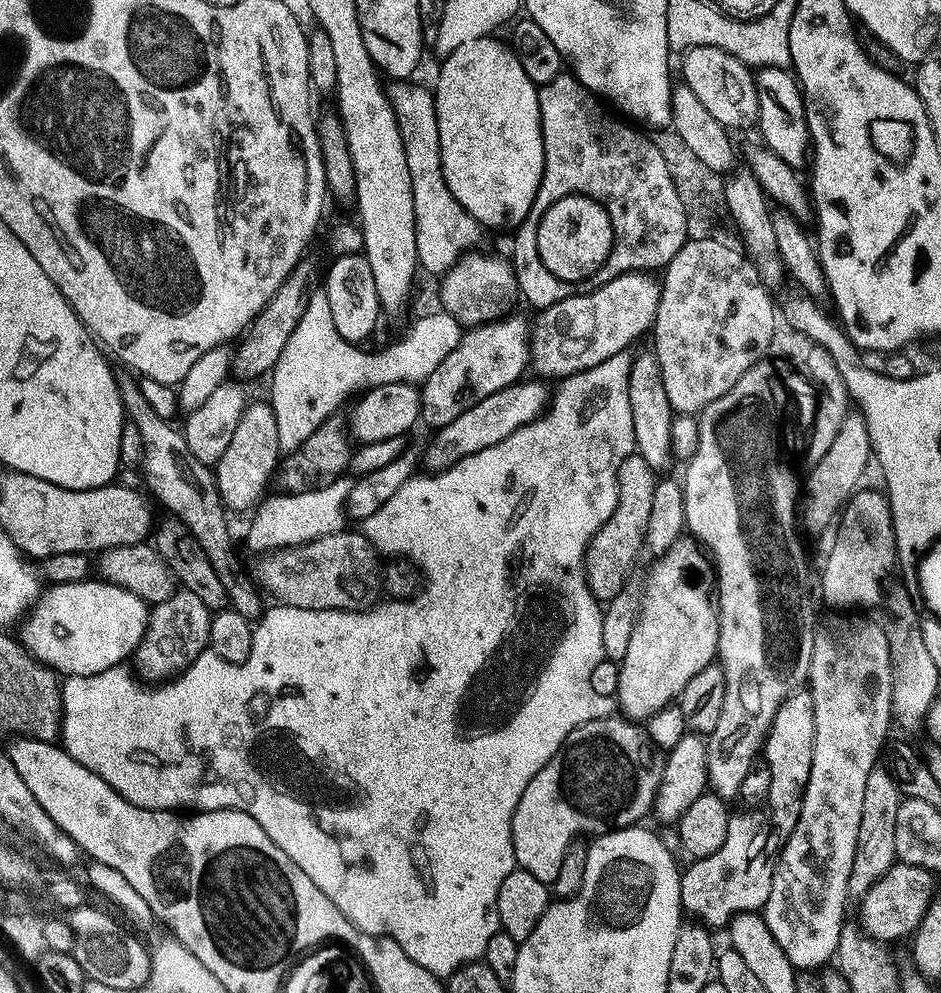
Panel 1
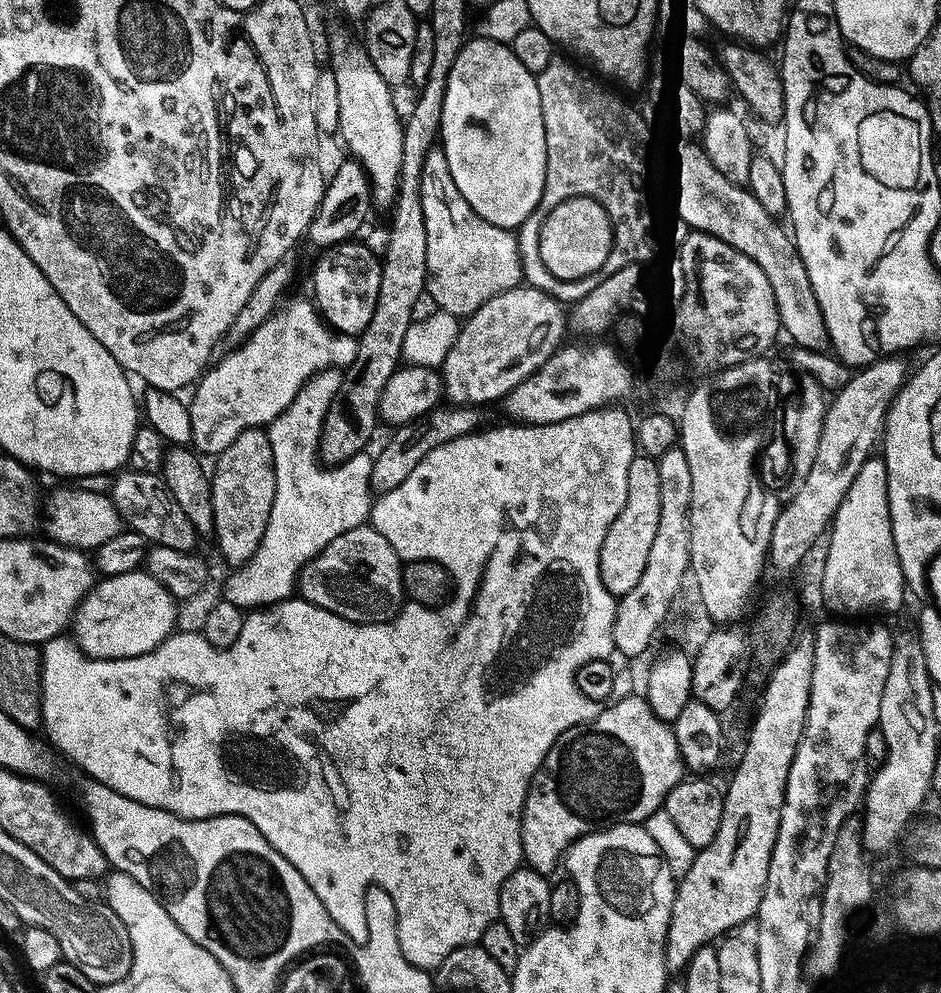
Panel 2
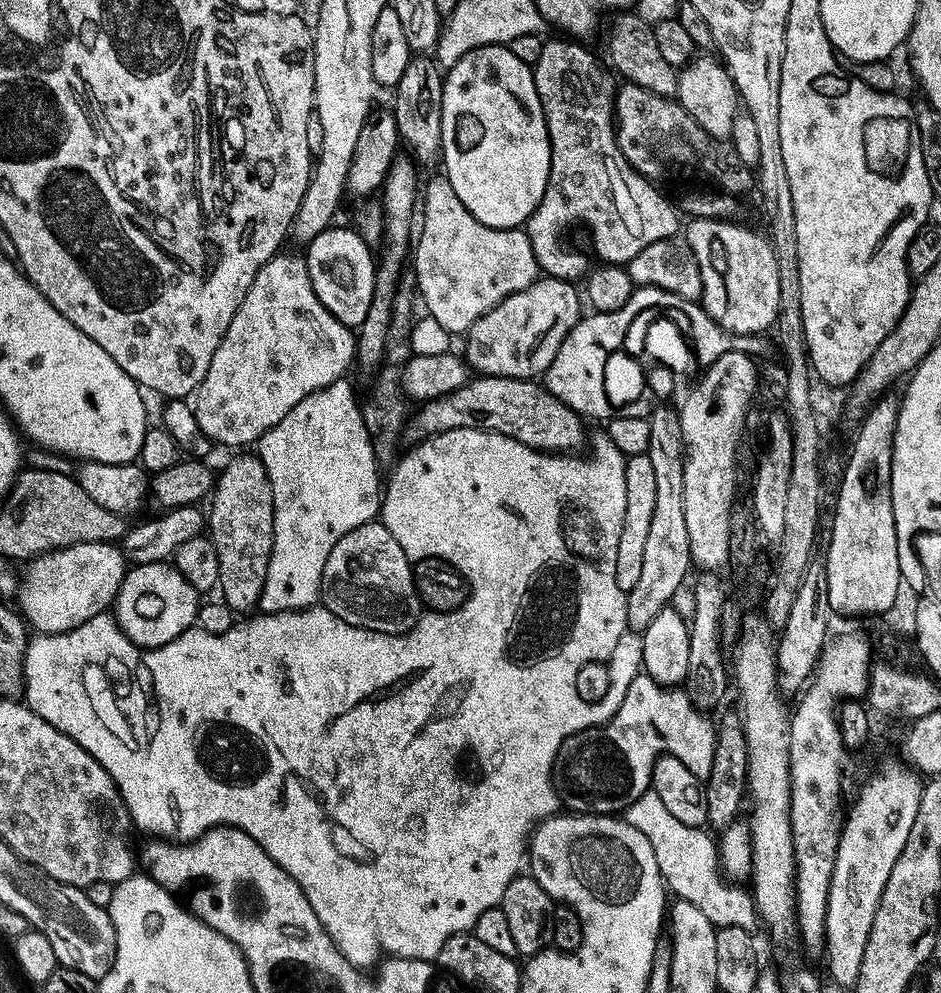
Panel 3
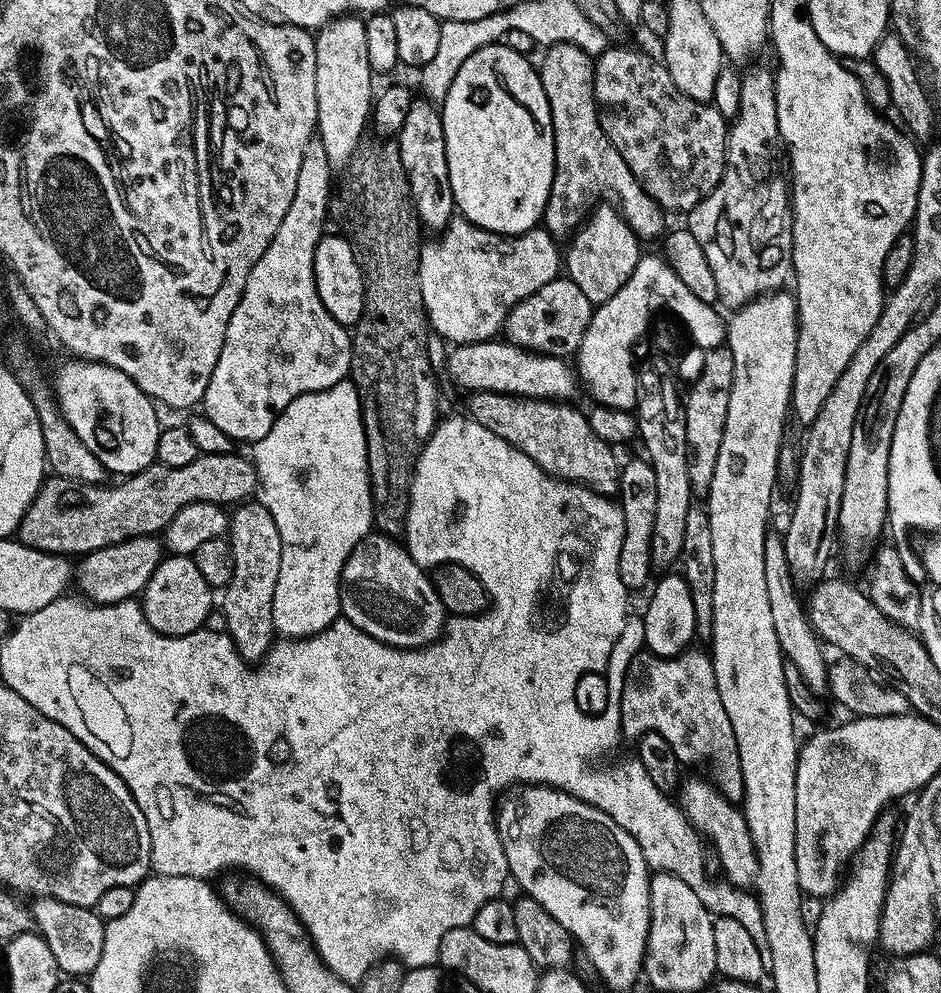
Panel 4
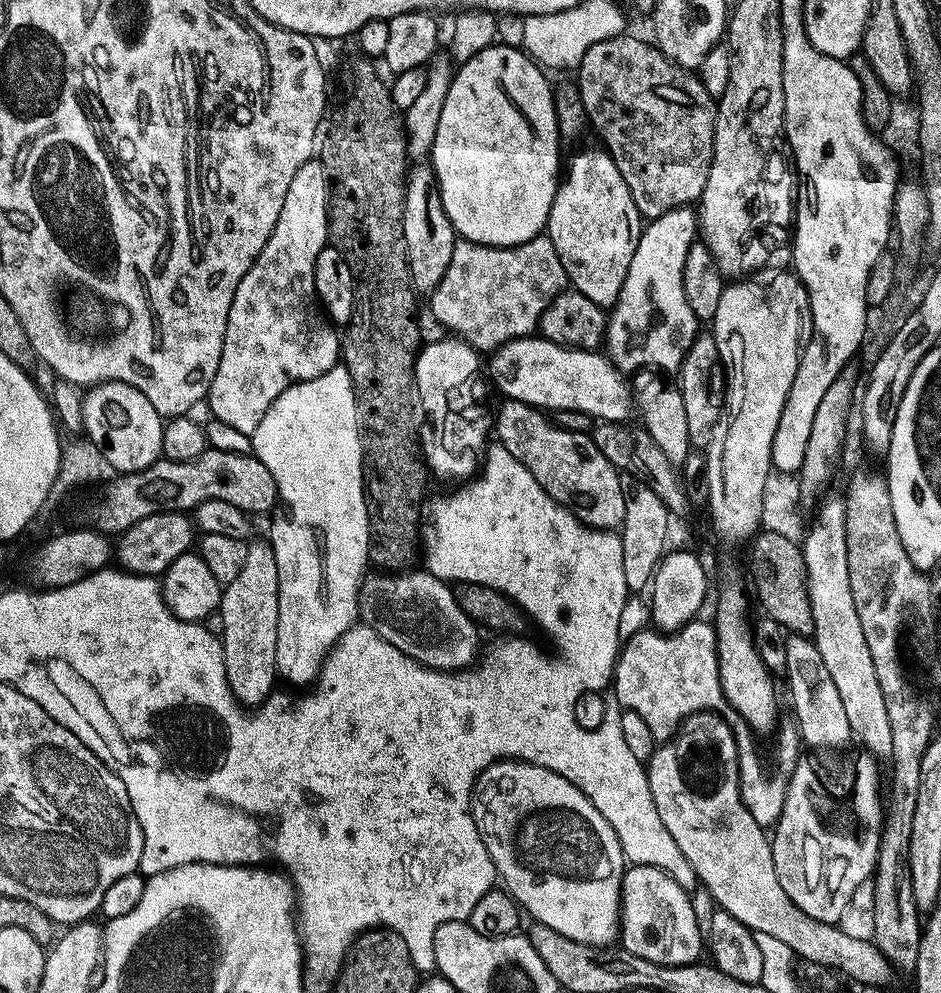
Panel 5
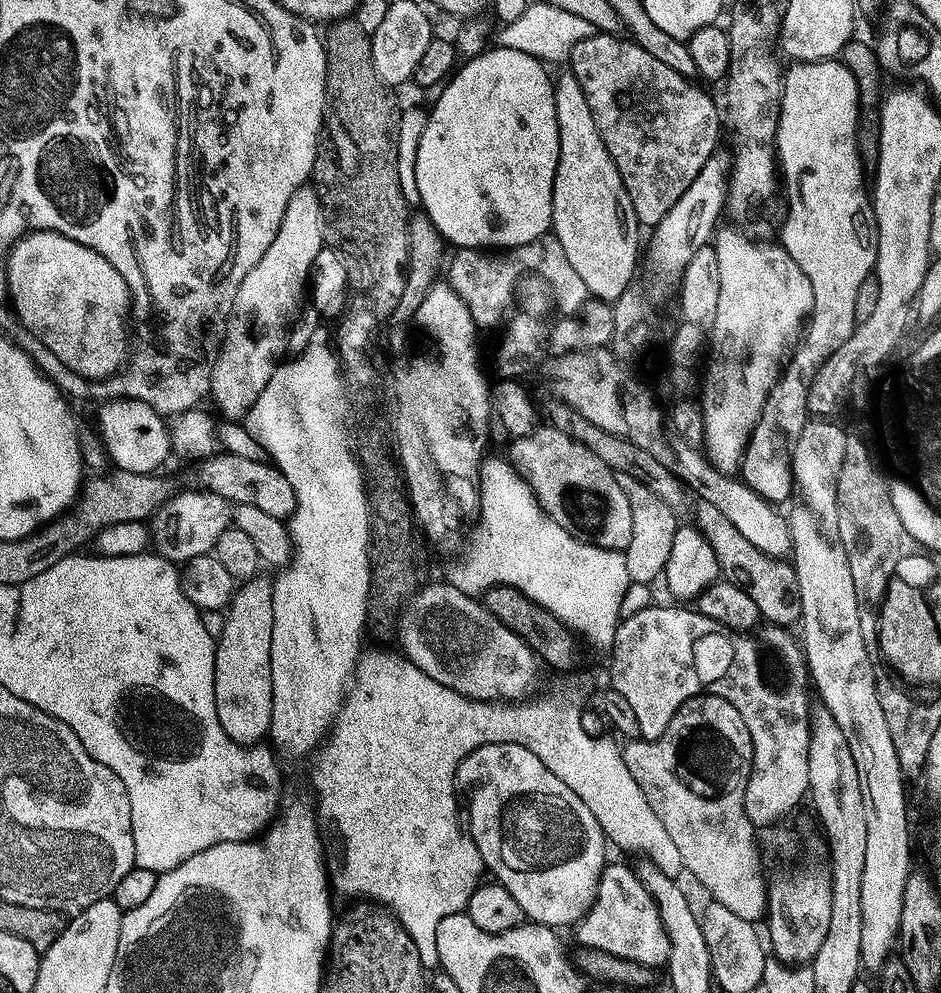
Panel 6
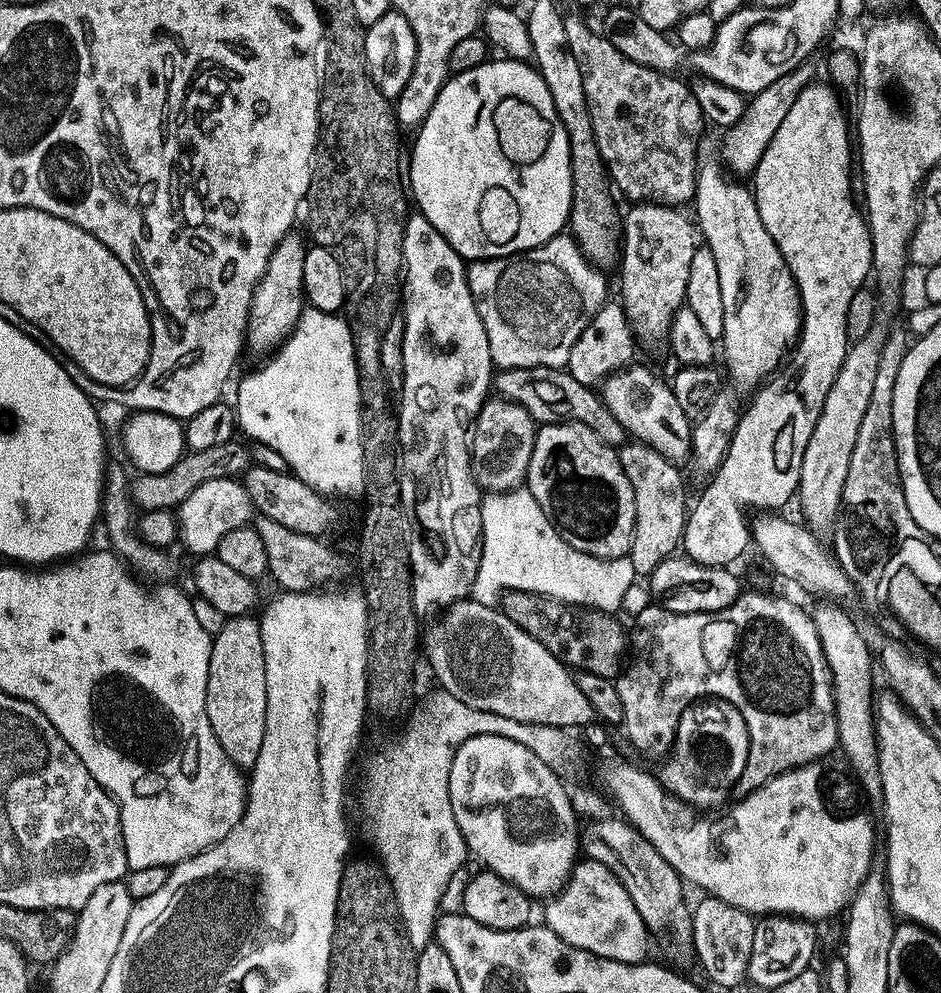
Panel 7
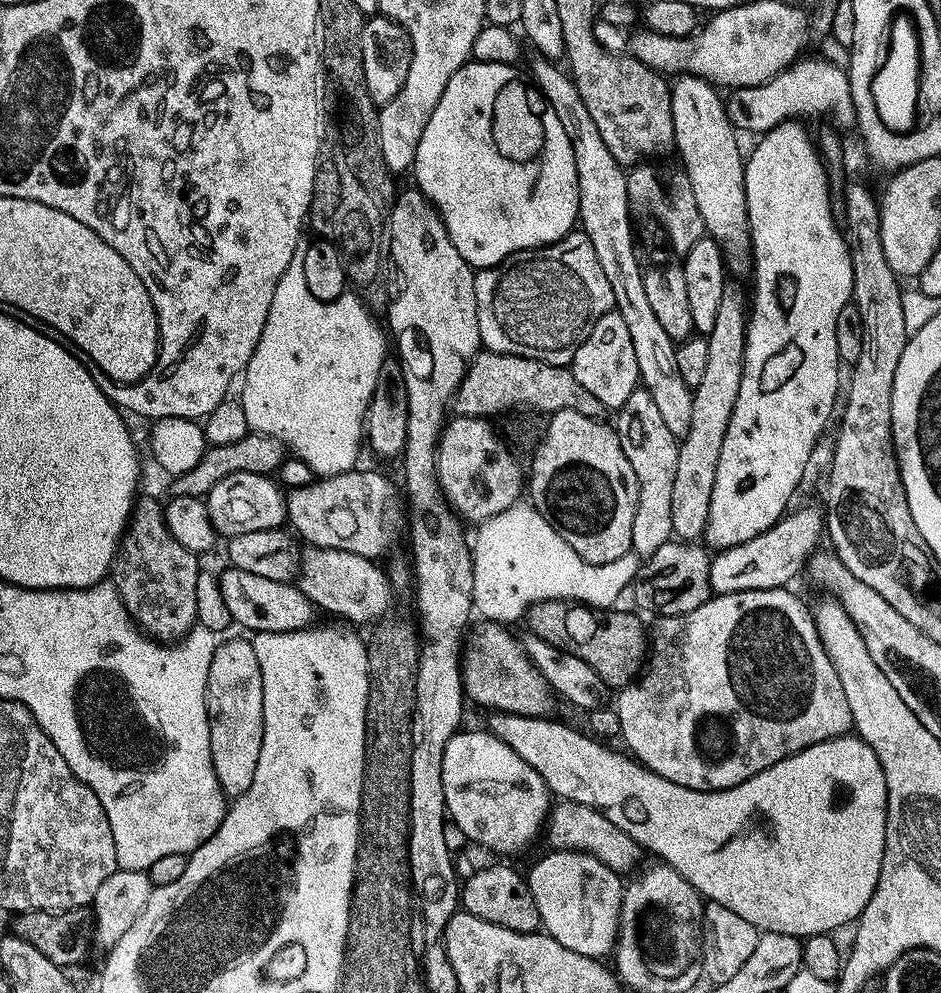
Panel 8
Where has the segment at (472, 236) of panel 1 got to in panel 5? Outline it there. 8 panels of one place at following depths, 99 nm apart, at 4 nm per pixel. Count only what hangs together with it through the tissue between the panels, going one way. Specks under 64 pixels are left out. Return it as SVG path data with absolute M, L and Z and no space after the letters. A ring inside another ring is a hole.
M546 234L535 236L525 244L517 244L515 248L495 248L489 244L457 239L449 268L430 295L432 316L444 330L467 340L477 352L491 354L506 342L533 335L540 327L540 319L548 303L565 291L569 284L566 270Z

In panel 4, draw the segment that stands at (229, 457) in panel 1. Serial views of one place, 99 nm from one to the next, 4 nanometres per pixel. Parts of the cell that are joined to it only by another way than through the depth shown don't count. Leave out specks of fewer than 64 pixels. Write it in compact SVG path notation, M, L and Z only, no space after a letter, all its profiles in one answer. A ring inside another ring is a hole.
M241 502L231 509L228 522L228 545L232 547L234 558L234 574L227 588L223 589L224 603L222 609L228 623L227 635L232 637L234 646L243 660L259 662L268 655L268 649L274 643L272 627L272 611L274 610L274 586L278 582L278 566L282 566L282 538L278 534L278 526L274 526L274 518L270 510L262 502Z

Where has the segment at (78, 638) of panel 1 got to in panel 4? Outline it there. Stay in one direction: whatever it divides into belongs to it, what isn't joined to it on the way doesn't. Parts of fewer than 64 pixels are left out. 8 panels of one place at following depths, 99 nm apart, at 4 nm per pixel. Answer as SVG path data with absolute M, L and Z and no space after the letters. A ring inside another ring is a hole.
M165 555L158 570L150 574L150 582L146 582L142 593L142 607L146 622L164 636L185 636L191 632L201 631L207 615L214 608L212 602L214 589L202 578L202 570L198 570L192 556Z

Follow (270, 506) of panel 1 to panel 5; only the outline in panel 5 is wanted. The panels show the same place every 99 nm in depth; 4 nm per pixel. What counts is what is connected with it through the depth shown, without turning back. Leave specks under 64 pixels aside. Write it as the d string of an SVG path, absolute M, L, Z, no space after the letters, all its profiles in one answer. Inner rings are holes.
M324 378L319 382L313 382L307 380L301 384L291 384L287 390L282 394L278 394L278 398L270 406L270 410L266 410L266 414L262 418L262 422L258 422L258 432L254 436L254 444L259 449L258 455L261 460L264 461L266 470L270 470L270 474L274 474L274 482L276 483L276 498L278 501L278 507L271 513L270 519L272 519L272 537L270 537L270 543L274 550L274 558L278 562L278 650L276 651L276 671L281 681L289 680L292 684L308 684L311 685L319 676L321 667L324 663L324 659L328 657L328 651L333 648L338 641L342 638L342 634L346 630L350 630L352 625L357 623L358 609L360 607L360 585L364 583L366 575L366 569L370 564L370 541L368 538L368 501L366 499L366 489L364 486L364 461L362 459L364 455L364 444L360 440L360 419L356 413L356 391L350 386L346 387L345 381L332 380L333 378Z

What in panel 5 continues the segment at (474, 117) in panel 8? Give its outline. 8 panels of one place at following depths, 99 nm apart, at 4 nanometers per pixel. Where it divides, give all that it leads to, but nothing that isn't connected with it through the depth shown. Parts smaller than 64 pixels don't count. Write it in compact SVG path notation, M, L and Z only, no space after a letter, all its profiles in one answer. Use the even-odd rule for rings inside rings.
M499 42L474 54L472 58L455 69L449 94L446 95L445 106L442 108L442 116L438 121L438 130L434 135L430 165L436 173L436 184L441 194L442 206L445 207L446 216L453 224L453 230L459 239L469 240L475 244L489 244L495 248L515 248L517 244L525 244L527 240L533 240L535 236L545 231L557 190L558 177L562 172L562 158L560 162L562 137L556 121L554 88L553 85L548 85L544 74L546 74L545 69L536 60L530 58L528 52L519 48L507 48L505 44Z

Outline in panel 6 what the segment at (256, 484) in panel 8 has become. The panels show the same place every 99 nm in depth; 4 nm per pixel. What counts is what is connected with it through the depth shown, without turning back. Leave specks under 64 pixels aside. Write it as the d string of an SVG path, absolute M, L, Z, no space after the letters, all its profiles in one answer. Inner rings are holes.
M207 490L177 491L150 520L150 544L155 555L173 562L187 562L209 555L218 542L218 534L230 527L232 510L229 501Z

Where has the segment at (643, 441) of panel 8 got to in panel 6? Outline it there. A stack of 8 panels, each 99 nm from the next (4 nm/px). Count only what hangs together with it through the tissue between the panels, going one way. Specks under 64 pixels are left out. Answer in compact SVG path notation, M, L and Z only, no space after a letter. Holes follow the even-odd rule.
M616 472L618 486L630 502L630 542L622 550L626 562L626 574L633 585L648 584L651 580L659 581L664 575L666 558L670 558L670 546L674 546L674 534L678 527L677 513L673 512L650 486L628 472Z

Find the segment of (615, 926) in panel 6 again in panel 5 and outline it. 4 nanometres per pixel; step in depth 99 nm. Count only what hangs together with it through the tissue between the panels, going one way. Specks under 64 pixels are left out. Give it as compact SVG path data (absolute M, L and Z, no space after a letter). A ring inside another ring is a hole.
M631 865L624 874L624 888L620 891L620 934L619 943L624 951L638 958L646 958L646 962L656 962L666 966L682 966L694 964L701 959L700 951L705 951L706 940L702 935L702 920L696 917L696 908L692 905L689 889L678 886L678 882L670 874L658 870L654 866Z

